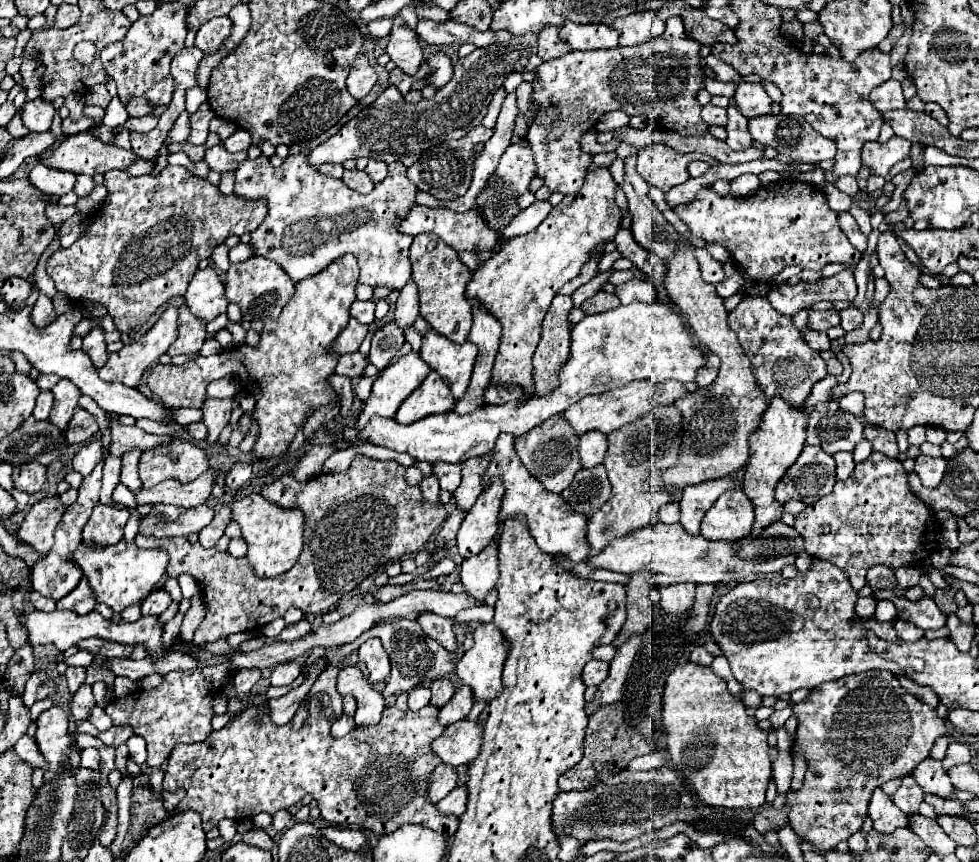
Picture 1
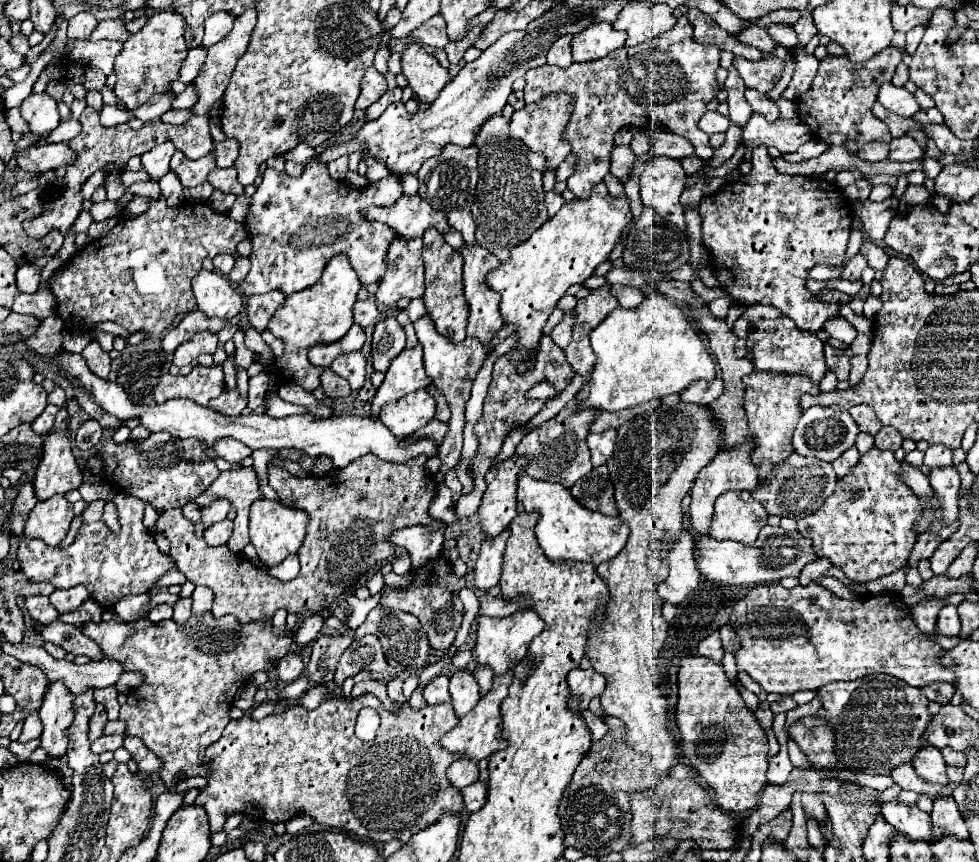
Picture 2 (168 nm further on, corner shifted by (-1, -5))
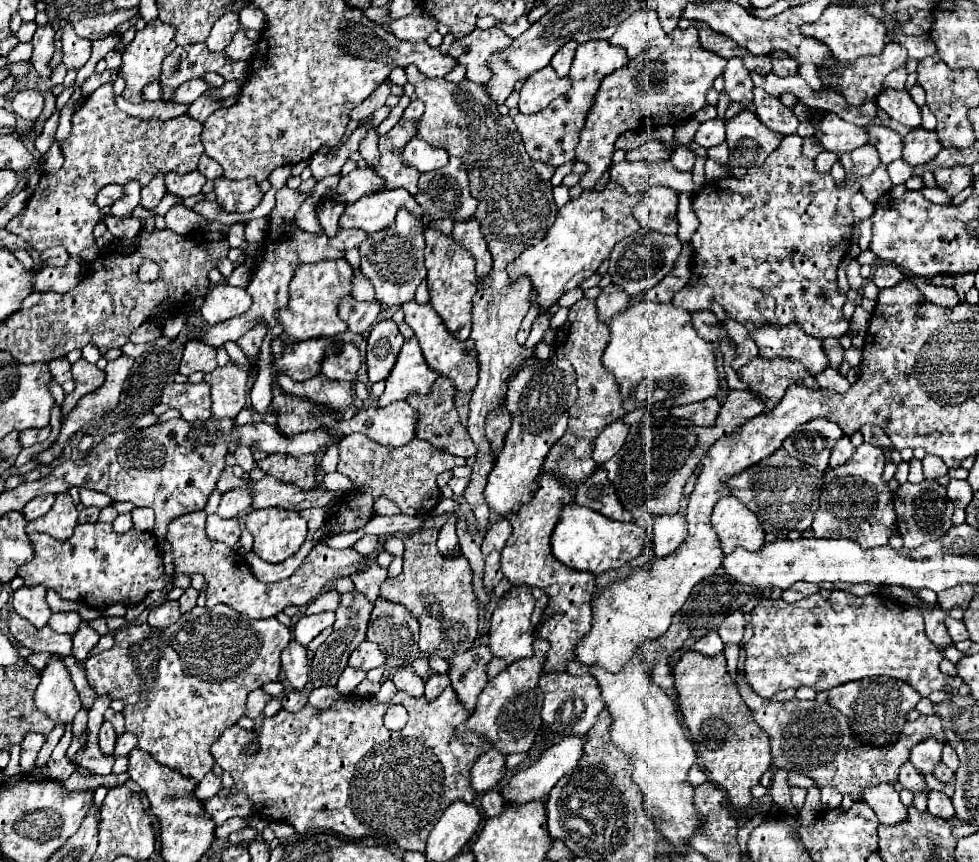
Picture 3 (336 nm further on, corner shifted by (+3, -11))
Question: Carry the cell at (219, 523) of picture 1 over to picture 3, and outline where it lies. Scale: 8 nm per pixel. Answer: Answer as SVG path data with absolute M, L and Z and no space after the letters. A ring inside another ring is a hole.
M211 514L207 516L207 524L205 524L205 532L209 536L209 540L213 542L223 542L227 546L235 546L237 540L239 540L239 534L241 534L241 528L239 528L239 522L235 518L231 520L223 520L219 518L217 514Z

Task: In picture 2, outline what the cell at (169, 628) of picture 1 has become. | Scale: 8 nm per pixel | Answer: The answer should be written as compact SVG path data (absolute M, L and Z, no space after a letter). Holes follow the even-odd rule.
M179 598L175 604L175 612L173 612L173 620L177 624L185 624L191 616L191 598Z

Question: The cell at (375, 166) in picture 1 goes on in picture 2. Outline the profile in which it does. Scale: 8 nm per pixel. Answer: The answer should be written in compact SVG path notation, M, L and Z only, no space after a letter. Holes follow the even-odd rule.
M367 156L365 162L369 166L369 170L367 170L367 180L369 182L377 182L377 180L381 180L381 178L391 174L389 168L385 168L385 164L381 164L381 160L373 160L373 156Z

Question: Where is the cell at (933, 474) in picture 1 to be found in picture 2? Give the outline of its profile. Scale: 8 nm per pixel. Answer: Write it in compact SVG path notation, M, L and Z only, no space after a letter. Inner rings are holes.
M945 466L945 468L935 468L929 474L929 482L933 490L937 492L939 500L943 502L943 516L945 522L957 518L957 492L959 492L959 472L955 466Z

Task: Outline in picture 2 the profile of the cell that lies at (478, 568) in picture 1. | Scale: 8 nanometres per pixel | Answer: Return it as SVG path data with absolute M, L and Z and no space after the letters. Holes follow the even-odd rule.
M505 528L499 536L493 536L493 540L483 542L475 568L475 588L489 590L499 584L501 560L503 560L507 538L509 538L509 528Z

